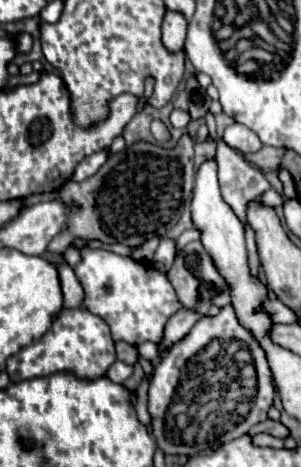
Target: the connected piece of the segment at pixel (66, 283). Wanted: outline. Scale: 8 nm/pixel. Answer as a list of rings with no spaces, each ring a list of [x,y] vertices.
[[[58,264],[58,272],[60,272],[62,294],[64,294],[64,306],[80,308],[84,302],[84,288],[82,288],[80,280],[76,278],[74,270],[68,264]]]

